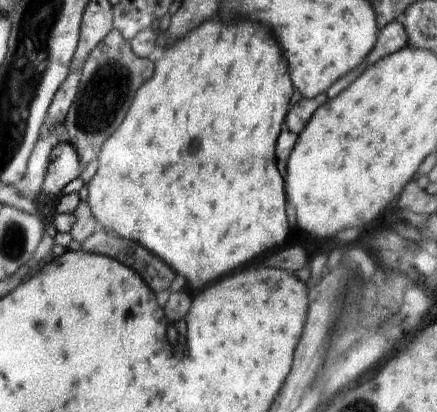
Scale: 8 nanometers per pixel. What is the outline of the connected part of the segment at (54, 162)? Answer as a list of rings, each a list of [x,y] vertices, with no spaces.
[[[67,140],[52,148],[41,197],[58,196],[72,180],[80,177],[83,167],[76,148]]]

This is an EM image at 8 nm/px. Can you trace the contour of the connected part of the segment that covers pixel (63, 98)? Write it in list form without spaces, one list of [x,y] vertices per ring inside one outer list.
[[[70,68],[68,76],[54,94],[47,118],[40,131],[40,137],[58,126],[62,126],[70,106],[75,102],[82,74],[82,70]]]

